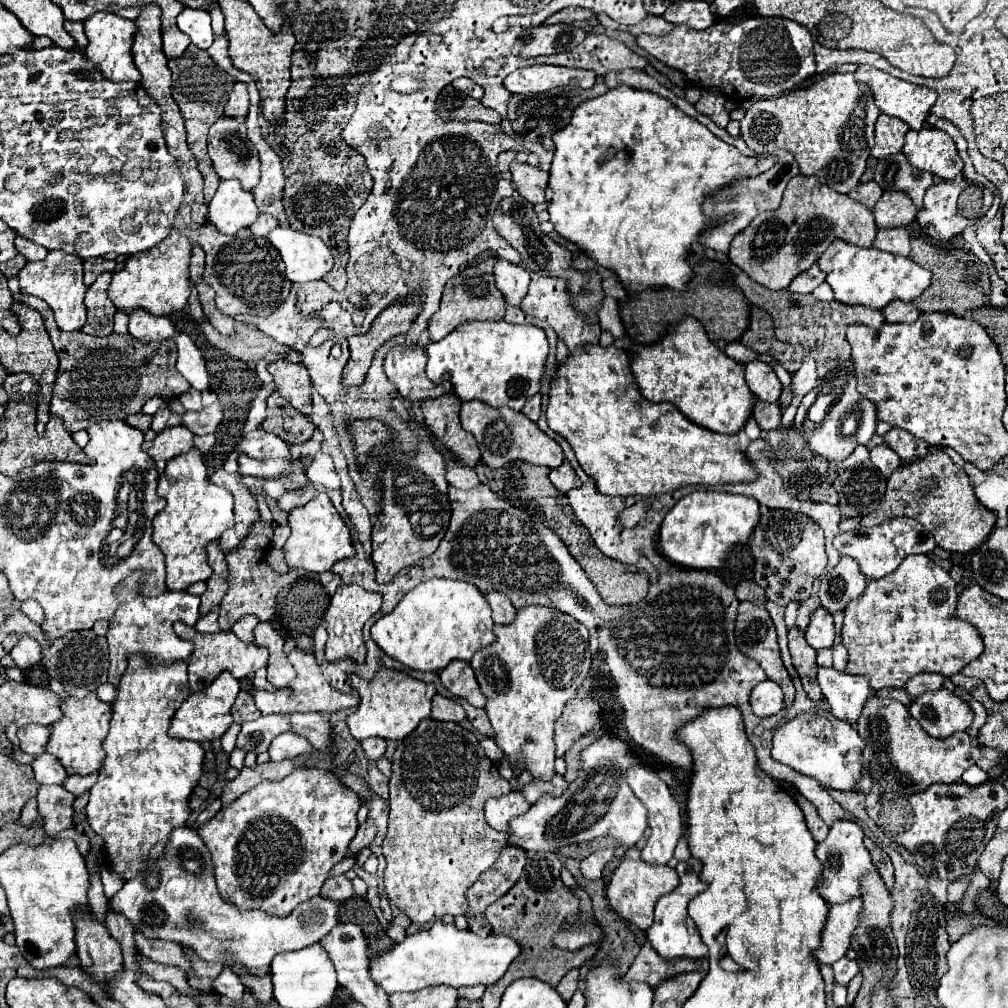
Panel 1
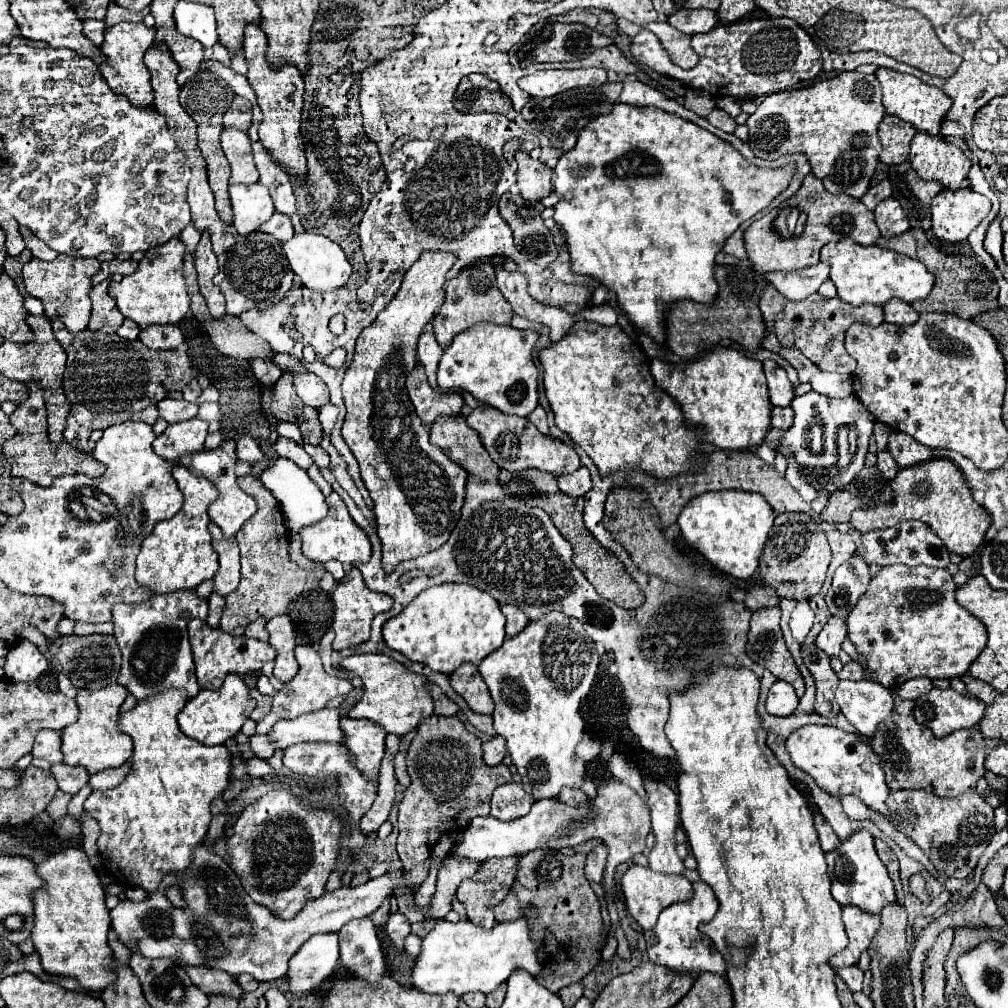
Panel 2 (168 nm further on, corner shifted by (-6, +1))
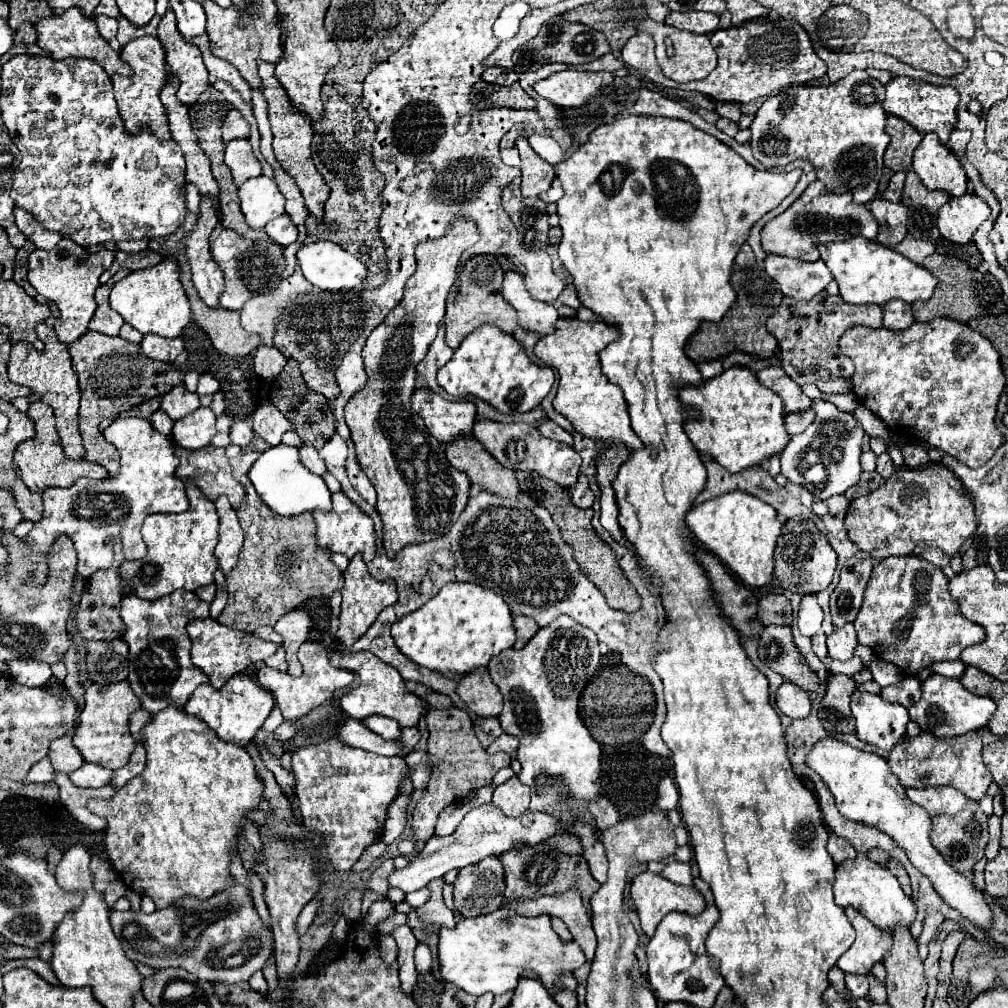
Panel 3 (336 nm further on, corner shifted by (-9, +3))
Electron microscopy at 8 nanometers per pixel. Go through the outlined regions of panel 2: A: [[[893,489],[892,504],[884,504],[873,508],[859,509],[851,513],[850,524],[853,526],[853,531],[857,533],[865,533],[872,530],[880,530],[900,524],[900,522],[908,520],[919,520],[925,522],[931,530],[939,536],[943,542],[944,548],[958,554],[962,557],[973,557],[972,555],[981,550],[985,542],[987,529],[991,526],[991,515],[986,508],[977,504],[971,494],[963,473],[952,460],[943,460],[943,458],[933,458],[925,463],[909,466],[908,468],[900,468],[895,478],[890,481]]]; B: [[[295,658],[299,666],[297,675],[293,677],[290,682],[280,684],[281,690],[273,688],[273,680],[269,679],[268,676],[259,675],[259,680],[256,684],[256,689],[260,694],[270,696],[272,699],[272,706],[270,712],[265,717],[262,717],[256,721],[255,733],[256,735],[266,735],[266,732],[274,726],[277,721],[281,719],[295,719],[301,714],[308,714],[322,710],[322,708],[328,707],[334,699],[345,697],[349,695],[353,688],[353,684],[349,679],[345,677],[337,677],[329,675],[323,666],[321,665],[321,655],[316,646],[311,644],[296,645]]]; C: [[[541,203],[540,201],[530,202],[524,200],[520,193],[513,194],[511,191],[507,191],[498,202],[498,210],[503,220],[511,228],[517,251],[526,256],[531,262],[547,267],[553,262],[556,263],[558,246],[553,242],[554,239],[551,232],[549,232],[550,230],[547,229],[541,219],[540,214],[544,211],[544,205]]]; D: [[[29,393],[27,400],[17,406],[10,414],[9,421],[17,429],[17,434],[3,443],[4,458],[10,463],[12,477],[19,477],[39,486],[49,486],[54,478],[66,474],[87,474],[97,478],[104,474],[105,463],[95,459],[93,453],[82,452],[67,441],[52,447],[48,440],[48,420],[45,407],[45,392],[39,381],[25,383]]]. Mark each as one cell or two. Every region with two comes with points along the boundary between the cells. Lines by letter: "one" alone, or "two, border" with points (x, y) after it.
A: one
B: one
C: one
D: one

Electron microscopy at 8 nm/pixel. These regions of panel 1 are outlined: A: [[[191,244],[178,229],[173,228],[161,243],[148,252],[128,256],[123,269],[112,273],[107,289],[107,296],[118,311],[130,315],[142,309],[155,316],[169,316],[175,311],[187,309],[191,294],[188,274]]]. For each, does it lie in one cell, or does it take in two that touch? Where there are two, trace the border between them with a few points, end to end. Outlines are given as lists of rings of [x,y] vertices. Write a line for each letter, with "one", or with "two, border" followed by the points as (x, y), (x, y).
A: one

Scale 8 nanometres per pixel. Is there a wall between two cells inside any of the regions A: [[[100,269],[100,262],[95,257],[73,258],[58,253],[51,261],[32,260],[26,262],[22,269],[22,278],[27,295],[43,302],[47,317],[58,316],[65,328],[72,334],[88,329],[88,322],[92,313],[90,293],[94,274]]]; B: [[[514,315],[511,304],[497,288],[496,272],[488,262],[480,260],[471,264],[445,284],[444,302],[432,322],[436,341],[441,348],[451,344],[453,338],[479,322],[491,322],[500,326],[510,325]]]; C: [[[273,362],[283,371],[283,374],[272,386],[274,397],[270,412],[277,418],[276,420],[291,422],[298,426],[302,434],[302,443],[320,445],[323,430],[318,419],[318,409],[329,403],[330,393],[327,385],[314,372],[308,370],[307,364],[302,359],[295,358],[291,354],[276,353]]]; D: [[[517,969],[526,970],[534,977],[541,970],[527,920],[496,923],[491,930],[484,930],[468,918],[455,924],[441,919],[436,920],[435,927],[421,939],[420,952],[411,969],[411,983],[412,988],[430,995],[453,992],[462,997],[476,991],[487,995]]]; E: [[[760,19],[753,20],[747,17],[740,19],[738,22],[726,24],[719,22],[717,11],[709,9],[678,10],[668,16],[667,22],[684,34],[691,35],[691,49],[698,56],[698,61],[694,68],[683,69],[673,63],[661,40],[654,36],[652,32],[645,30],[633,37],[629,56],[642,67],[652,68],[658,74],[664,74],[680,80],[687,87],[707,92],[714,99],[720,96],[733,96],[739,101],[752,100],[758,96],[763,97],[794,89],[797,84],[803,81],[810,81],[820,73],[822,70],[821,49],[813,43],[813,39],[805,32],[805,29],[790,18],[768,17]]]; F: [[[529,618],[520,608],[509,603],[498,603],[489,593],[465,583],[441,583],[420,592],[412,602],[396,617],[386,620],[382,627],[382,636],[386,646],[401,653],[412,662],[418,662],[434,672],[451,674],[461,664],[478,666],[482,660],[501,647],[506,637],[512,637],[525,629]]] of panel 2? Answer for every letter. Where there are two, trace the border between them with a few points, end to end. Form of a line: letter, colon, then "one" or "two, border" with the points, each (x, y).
A: one
B: one
C: two, border (283, 373), (287, 372), (291, 376), (292, 386), (298, 397), (305, 404), (317, 409)
D: one
E: two, border (719, 22), (715, 27), (707, 31), (691, 35)
F: two, border (500, 603), (499, 609), (505, 619), (504, 629), (506, 636)

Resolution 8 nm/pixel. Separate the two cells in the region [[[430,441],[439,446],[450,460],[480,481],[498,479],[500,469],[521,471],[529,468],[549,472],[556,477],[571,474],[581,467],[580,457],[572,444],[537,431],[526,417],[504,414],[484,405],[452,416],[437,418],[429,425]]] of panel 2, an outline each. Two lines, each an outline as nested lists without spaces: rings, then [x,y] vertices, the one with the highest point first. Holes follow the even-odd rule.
[[[482,404],[468,410],[466,421],[470,428],[477,431],[485,450],[500,469],[521,471],[533,468],[558,477],[561,474],[571,474],[582,466],[572,444],[538,432],[535,424],[526,417],[504,414],[497,408]]]
[[[465,412],[437,418],[429,428],[430,441],[468,475],[480,481],[498,479],[500,468],[485,450],[477,431],[468,426]]]

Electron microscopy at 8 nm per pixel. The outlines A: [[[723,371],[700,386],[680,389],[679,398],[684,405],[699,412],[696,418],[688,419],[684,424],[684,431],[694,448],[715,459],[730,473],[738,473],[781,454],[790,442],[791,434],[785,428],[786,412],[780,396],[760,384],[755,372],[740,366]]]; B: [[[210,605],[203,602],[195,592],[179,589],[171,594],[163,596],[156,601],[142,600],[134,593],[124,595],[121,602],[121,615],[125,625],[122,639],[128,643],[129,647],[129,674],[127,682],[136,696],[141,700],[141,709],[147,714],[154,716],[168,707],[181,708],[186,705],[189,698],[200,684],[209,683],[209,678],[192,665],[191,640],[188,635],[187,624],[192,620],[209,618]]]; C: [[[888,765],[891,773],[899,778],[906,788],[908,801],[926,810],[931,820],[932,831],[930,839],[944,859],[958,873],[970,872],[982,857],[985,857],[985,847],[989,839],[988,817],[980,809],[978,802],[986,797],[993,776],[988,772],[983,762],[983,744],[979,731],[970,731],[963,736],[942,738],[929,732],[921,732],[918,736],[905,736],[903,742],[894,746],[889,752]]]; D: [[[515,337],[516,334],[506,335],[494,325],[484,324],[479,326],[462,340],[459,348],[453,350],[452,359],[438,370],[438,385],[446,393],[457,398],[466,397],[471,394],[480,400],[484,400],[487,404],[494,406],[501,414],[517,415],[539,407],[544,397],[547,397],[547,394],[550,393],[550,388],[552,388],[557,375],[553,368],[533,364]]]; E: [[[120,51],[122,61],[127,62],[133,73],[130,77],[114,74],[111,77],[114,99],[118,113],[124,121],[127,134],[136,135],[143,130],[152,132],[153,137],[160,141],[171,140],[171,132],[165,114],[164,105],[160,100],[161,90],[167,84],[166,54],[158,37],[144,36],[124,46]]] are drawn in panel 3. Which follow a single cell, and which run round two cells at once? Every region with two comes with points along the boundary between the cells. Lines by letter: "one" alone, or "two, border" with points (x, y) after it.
A: one
B: one
C: two, border (906, 788), (926, 785), (951, 785), (977, 803)
D: one
E: one

